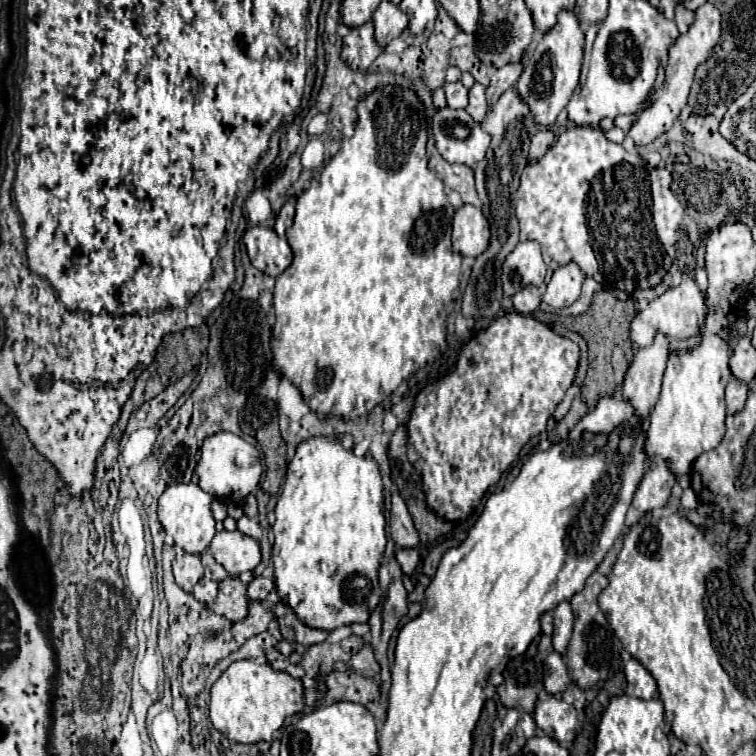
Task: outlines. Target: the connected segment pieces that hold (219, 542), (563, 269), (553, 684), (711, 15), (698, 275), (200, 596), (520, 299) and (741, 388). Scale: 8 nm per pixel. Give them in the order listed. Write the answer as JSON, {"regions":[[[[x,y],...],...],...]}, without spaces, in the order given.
{"regions":[[[[239,530],[217,532],[209,548],[213,558],[227,570],[229,576],[239,576],[247,570],[255,570],[261,562],[259,542],[241,534]]],[[[569,262],[565,266],[559,266],[547,284],[543,302],[547,302],[551,308],[571,306],[581,296],[583,278],[585,274],[581,272],[581,268],[577,268],[577,264]]],[[[549,652],[545,658],[545,666],[543,666],[543,682],[545,682],[545,690],[547,694],[561,694],[567,684],[571,682],[567,666],[561,658],[559,652]]],[[[707,2],[707,4],[703,4],[701,8],[695,10],[695,22],[689,26],[689,32],[679,36],[675,40],[675,44],[671,46],[669,64],[665,68],[665,84],[663,84],[661,90],[651,92],[651,96],[655,96],[655,104],[651,108],[641,110],[637,122],[633,124],[633,128],[629,132],[629,136],[635,140],[635,144],[649,144],[659,134],[667,132],[673,126],[673,122],[677,120],[679,112],[687,104],[689,90],[691,90],[693,76],[695,76],[695,68],[707,60],[709,52],[719,42],[719,38],[721,38],[721,14],[719,14],[717,7]]],[[[697,267],[695,271],[695,279],[697,284],[699,284],[699,288],[701,288],[701,291],[703,292],[704,302],[705,302],[705,314],[709,312],[709,307],[707,306],[707,296],[706,296],[706,290],[708,286],[708,278],[707,278],[707,272],[702,267]]],[[[201,578],[201,580],[195,584],[195,588],[193,588],[193,596],[195,596],[199,602],[205,602],[205,604],[213,602],[213,598],[217,596],[217,582]]],[[[525,286],[521,292],[513,296],[513,306],[519,314],[533,314],[539,310],[541,292],[537,286]]],[[[731,378],[729,384],[727,384],[727,392],[725,392],[725,398],[727,398],[727,412],[729,414],[735,414],[743,408],[745,400],[747,400],[747,392],[749,392],[749,386],[737,378]]]]}

